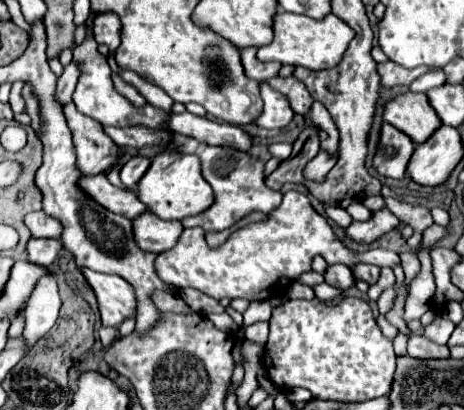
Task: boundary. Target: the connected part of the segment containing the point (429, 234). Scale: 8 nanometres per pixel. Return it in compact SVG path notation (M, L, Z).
M433 225L433 227L425 229L425 231L423 231L423 241L421 241L421 245L419 245L419 251L425 249L425 247L433 247L439 239L445 237L445 233L447 233L447 231L445 231L443 227L439 227L439 225Z

